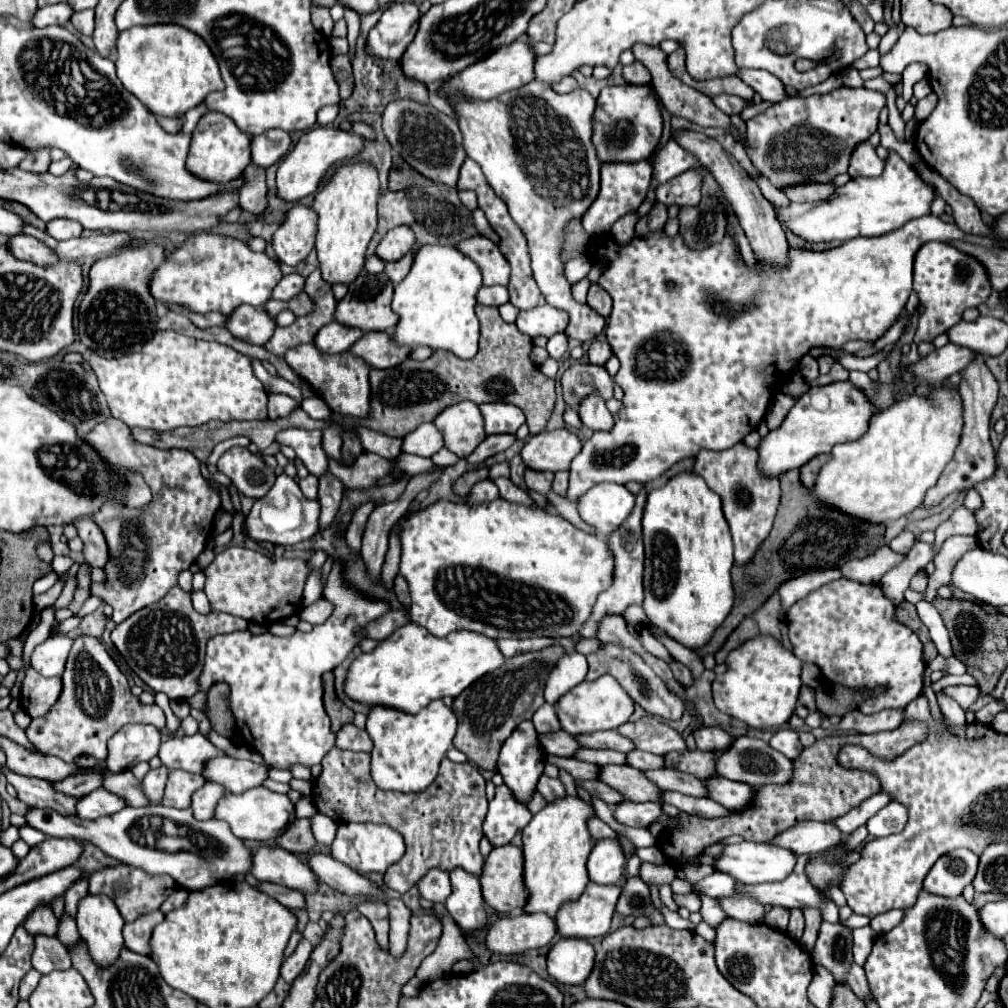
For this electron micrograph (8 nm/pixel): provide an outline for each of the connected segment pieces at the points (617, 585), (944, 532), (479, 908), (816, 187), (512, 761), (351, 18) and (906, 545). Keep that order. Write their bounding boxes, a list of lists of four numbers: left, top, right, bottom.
[[579,483,649,637],[933,507,977,553],[445,869,487,931],[783,183,837,203],[497,721,545,803],[343,7,359,61],[889,531,915,555]]

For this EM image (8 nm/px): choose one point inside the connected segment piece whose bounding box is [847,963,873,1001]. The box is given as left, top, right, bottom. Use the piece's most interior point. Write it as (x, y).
(857, 981)

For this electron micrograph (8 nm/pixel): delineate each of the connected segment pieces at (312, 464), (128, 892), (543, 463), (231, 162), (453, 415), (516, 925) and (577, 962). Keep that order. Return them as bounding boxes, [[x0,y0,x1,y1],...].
[[275,429,327,477],[89,865,175,921],[521,429,581,471],[187,111,251,183],[433,401,487,459],[487,913,555,955],[547,939,595,985]]

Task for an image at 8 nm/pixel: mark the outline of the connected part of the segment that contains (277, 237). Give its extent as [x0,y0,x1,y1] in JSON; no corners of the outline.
[273,205,317,267]

